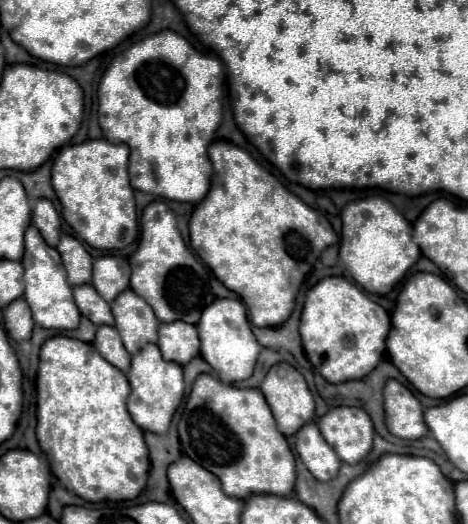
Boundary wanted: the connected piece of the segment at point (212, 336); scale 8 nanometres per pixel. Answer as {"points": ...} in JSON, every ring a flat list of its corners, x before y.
{"points":[[216,299,210,307,206,307,206,311,202,313,202,319,198,321,196,327,198,327,200,341,202,341,200,355,202,355,202,359,206,359,212,365,212,369,220,375,220,379,224,383,244,381,252,375,258,353,260,353,260,345,254,337,254,333,250,331,246,307,242,305,242,301]]}

